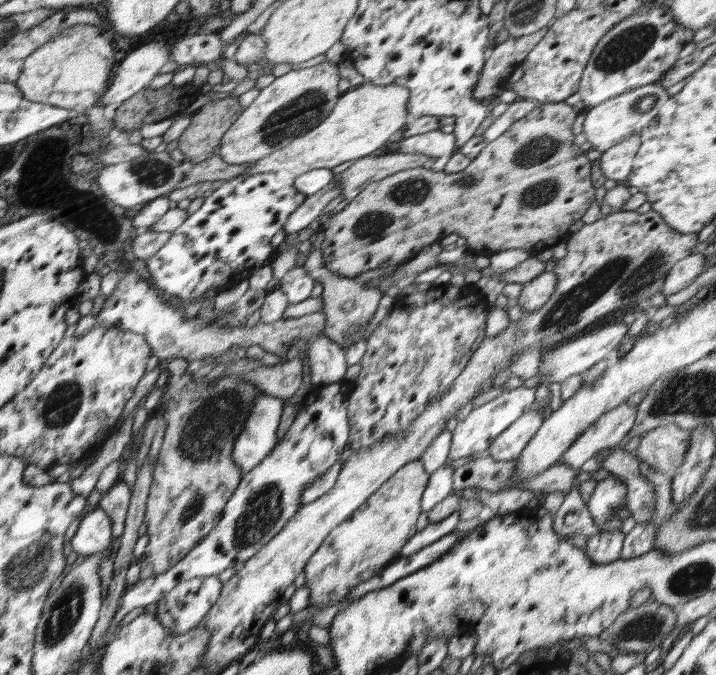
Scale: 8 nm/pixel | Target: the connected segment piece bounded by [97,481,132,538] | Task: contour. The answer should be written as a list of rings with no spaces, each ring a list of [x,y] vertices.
[[[124,481],[116,482],[108,492],[102,495],[97,505],[111,518],[113,538],[118,538],[123,533],[131,492]]]

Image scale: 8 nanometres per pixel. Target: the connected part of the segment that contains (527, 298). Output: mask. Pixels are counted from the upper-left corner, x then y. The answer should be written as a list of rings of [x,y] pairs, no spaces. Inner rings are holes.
[[[554,272],[540,273],[530,282],[523,284],[522,291],[518,296],[518,306],[525,313],[534,312],[548,302],[556,288],[557,278]]]

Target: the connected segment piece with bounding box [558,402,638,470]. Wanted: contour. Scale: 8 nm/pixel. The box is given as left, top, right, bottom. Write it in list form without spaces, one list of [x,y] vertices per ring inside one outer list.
[[[628,402],[616,406],[612,410],[604,411],[604,414],[595,420],[591,425],[581,432],[572,444],[561,454],[558,463],[567,464],[576,470],[589,458],[595,457],[603,450],[616,445],[624,436],[626,436],[633,427],[637,415],[637,407],[629,406]]]

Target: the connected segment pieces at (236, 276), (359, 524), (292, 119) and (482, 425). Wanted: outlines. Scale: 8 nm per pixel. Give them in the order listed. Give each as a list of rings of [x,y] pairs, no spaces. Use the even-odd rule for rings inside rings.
[[[280,171],[263,172],[254,176],[238,176],[225,182],[204,200],[204,204],[171,232],[160,250],[146,262],[148,279],[164,294],[177,296],[186,302],[202,300],[205,292],[221,292],[232,288],[241,280],[252,276],[256,270],[271,265],[278,253],[276,240],[281,237],[285,220],[307,198],[294,187],[296,174]]]
[[[420,458],[407,462],[356,512],[329,532],[303,570],[312,600],[310,607],[326,609],[340,603],[351,588],[376,576],[401,552],[417,533],[416,520],[422,511],[421,498],[428,481],[429,474]]]
[[[324,61],[309,68],[291,69],[275,80],[260,93],[240,117],[230,126],[220,140],[216,154],[226,164],[251,164],[288,146],[296,136],[310,132],[320,125],[336,106],[340,98],[339,68],[335,63]]]
[[[518,387],[502,393],[494,400],[473,408],[472,411],[464,418],[457,422],[454,430],[451,432],[451,445],[449,448],[449,460],[462,458],[464,456],[474,455],[474,452],[486,452],[489,444],[504,429],[508,428],[515,420],[518,420],[525,412],[534,408],[536,389],[534,387]]]

